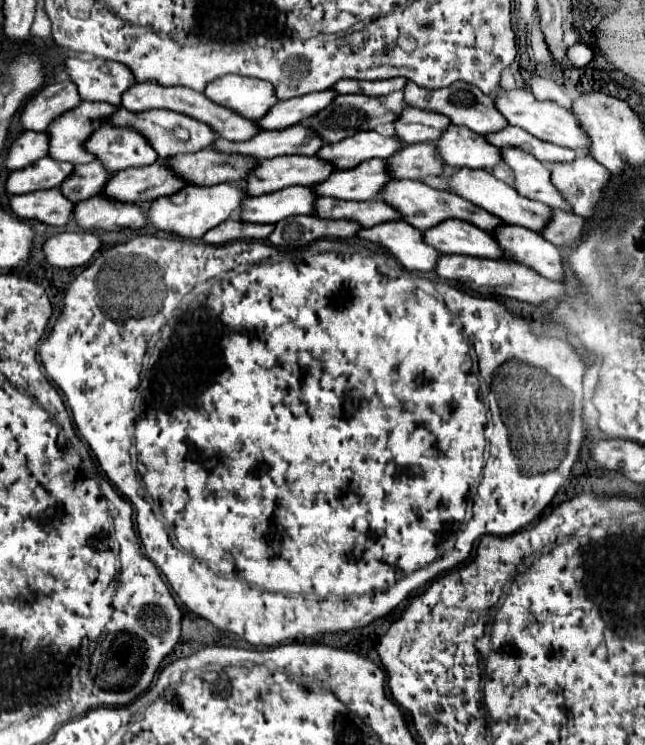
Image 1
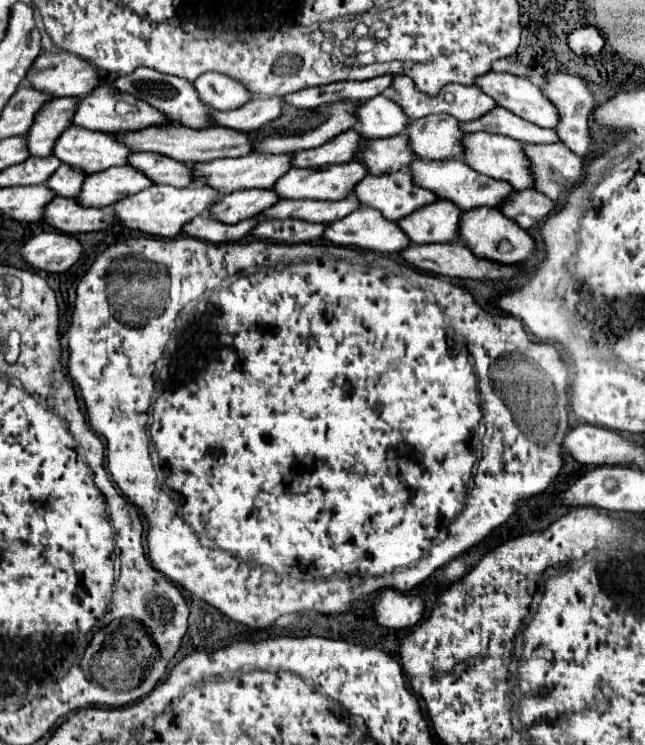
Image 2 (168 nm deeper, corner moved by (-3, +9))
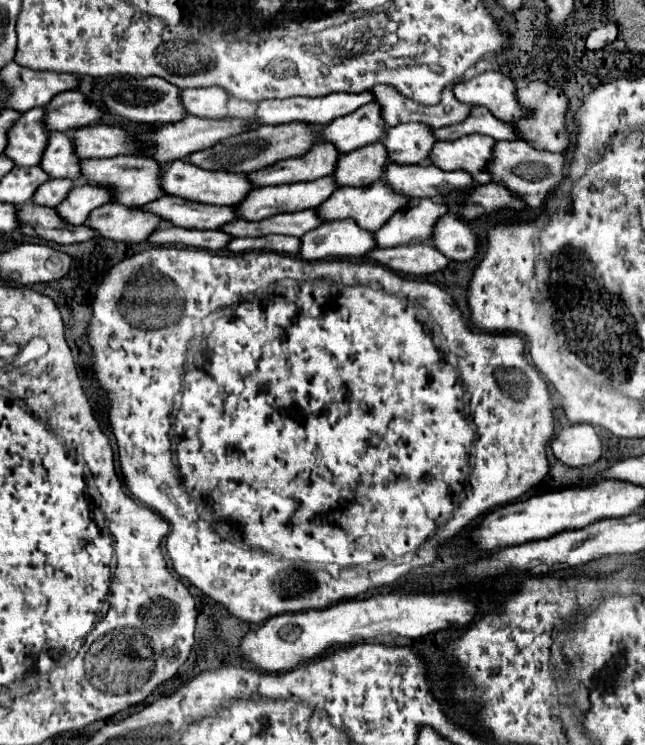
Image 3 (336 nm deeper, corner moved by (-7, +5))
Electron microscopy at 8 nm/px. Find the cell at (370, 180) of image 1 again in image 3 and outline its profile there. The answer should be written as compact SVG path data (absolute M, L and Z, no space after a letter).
M324 176L320 180L312 180L312 182L304 182L304 184L280 184L280 186L264 186L264 188L254 188L252 192L248 192L248 196L236 204L234 212L238 218L242 220L264 220L276 214L284 214L284 212L298 212L298 210L312 210L318 208L334 190L336 190L336 182L332 180L332 176Z

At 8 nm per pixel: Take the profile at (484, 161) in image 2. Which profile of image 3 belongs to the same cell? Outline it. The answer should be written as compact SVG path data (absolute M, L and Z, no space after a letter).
M460 136L452 142L436 142L428 160L440 170L462 170L478 184L488 184L490 176L486 164L490 164L492 158L492 144L494 140L488 136Z

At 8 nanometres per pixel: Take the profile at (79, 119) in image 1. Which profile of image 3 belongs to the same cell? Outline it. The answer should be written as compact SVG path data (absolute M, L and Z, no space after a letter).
M32 108L24 112L8 130L8 144L2 154L16 166L36 166L40 162L44 140L48 140L48 132L44 132L40 116L44 116L44 110Z

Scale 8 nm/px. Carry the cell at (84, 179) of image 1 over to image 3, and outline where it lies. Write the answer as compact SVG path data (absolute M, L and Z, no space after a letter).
M46 180L32 196L32 202L38 206L56 206L64 196L72 190L74 182L72 180Z

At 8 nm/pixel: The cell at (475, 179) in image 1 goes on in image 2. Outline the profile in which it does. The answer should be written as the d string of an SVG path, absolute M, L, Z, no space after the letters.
M414 160L410 166L412 166L412 176L416 184L420 184L422 188L430 188L442 200L452 200L454 204L464 208L464 212L472 208L482 208L482 206L500 208L514 192L514 188L508 182L478 174L462 160L432 160L432 162Z

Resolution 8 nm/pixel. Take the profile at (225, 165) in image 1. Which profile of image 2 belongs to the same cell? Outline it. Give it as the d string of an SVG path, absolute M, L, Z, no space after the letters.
M134 152L128 158L128 164L144 172L154 184L170 184L176 188L186 188L194 182L192 164L174 160L170 156L154 154L154 152Z

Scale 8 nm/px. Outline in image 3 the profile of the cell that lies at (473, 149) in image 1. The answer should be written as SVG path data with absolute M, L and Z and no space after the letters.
M398 124L386 128L380 142L386 146L390 162L424 164L436 138L432 136L432 128L420 128L420 124Z

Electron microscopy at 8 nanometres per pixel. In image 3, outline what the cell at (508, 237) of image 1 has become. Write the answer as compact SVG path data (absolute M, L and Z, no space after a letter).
M456 214L442 216L432 230L432 244L448 260L470 260L478 250L474 232Z

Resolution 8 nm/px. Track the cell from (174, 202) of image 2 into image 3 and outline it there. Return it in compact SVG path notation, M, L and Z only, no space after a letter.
M104 204L90 212L86 224L102 238L114 242L146 242L146 238L160 226L156 216L140 210L124 208L122 204Z

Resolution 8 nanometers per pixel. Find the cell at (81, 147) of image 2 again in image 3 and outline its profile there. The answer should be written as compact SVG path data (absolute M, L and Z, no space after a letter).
M50 132L48 144L42 152L40 168L50 178L70 178L80 182L80 158L72 152L72 140L64 132Z

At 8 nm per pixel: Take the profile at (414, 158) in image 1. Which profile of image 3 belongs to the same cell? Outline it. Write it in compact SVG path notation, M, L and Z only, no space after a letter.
M380 142L356 148L344 156L338 156L336 168L332 172L334 182L342 186L366 188L382 178L386 166L386 152Z

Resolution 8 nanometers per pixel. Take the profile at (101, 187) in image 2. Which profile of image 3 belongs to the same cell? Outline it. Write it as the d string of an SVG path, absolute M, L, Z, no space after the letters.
M82 184L74 186L72 192L68 192L68 196L54 210L64 222L78 226L88 220L88 212L92 212L92 208L98 208L110 200L112 196L108 196L106 188L92 188L92 184Z

